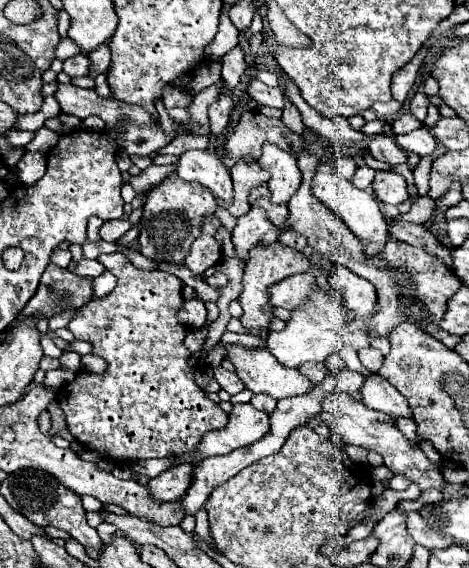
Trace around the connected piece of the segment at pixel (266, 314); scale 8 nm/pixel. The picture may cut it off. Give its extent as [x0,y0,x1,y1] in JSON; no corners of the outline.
[238,243,310,331]

